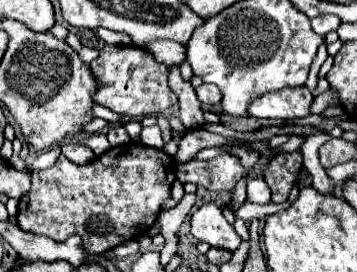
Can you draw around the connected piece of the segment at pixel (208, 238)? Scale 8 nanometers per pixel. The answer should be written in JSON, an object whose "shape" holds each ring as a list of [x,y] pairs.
{"shape":[[[207,201],[191,215],[191,235],[199,241],[209,243],[211,247],[223,247],[235,251],[241,245],[239,235],[223,217],[223,211],[217,203]]]}

